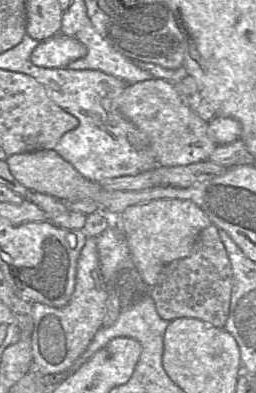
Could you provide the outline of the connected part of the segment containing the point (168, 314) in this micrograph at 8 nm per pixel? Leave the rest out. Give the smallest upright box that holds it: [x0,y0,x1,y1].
[149,224,232,329]

